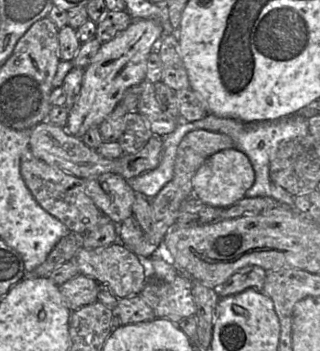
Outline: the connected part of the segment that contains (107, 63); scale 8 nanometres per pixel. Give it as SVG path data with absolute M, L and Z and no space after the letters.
M132 20L129 27L108 42L103 42L84 69L81 90L73 107L69 110L65 129L73 136L81 138L85 132L99 126L121 102L125 92L146 79L147 60L163 37L163 29L157 20Z

